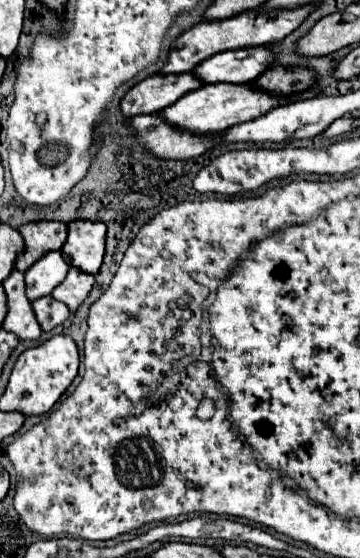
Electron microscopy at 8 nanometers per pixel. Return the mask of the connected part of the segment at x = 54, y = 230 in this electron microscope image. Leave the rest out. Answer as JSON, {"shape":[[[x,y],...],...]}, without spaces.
{"shape":[[[30,222],[18,228],[24,238],[24,252],[16,260],[16,268],[26,272],[40,256],[60,250],[66,242],[66,224],[64,222]]]}

